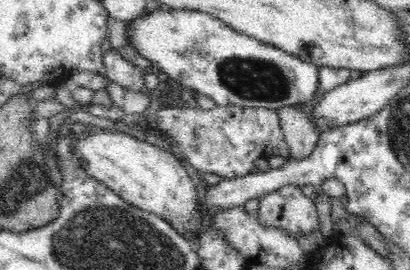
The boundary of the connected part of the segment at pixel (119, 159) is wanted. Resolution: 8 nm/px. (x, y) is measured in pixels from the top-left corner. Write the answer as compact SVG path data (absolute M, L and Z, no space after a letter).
M92 128L88 133L74 134L74 138L73 154L83 169L116 195L144 212L166 219L170 224L179 224L186 233L200 228L202 208L198 191L188 176L188 166L182 157L116 130Z

